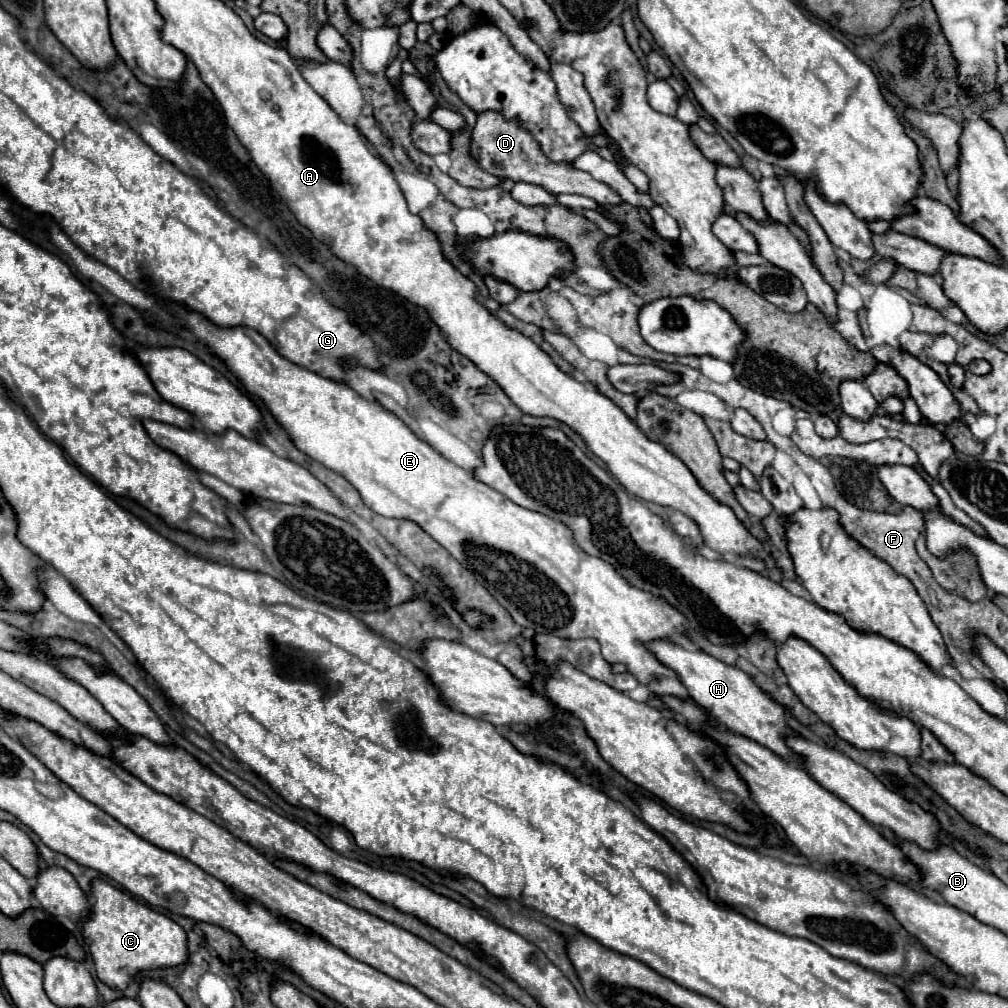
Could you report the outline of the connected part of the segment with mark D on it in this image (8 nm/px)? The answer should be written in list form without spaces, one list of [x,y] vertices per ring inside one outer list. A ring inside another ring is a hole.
[[[489,110],[489,112],[479,114],[477,124],[473,128],[471,152],[479,160],[481,168],[487,170],[489,174],[495,174],[501,178],[511,178],[515,182],[523,180],[529,184],[537,184],[553,194],[581,194],[581,196],[593,198],[595,202],[607,204],[607,206],[623,204],[621,196],[617,196],[617,192],[613,192],[613,188],[609,188],[607,184],[601,184],[599,180],[593,180],[593,176],[589,176],[589,172],[577,170],[569,162],[549,160],[541,152],[541,146],[533,138],[533,134],[527,128],[523,128],[517,120],[507,120],[505,116],[501,116],[501,112]]]

